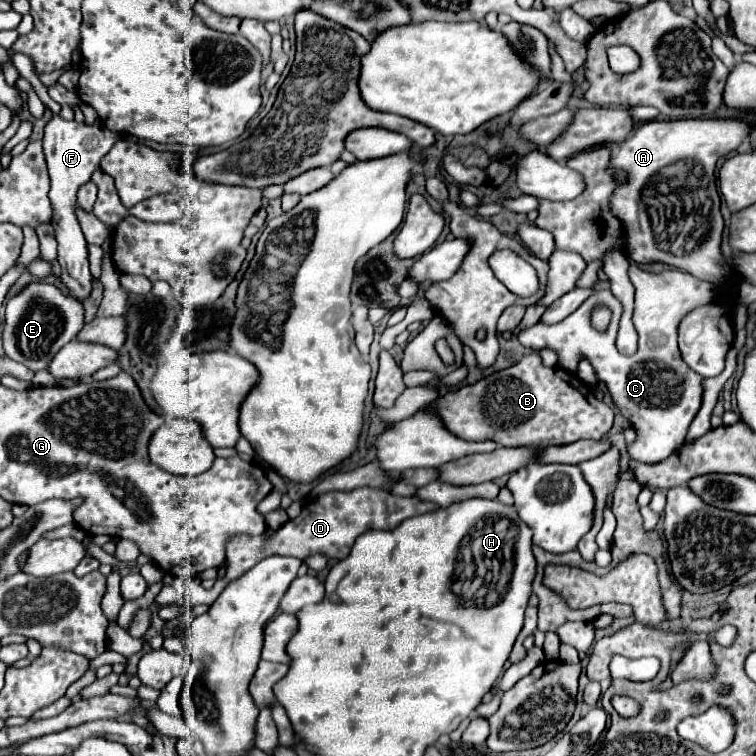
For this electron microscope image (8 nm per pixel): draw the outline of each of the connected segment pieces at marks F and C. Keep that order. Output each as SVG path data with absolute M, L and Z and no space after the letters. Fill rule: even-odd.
M53 113L51 121L45 125L45 137L43 137L43 149L45 159L49 165L51 175L51 191L49 197L55 207L53 217L53 229L55 239L59 243L59 265L61 265L61 283L69 289L69 295L77 301L83 301L91 295L91 273L89 273L89 261L87 261L87 241L83 237L83 231L79 227L79 221L75 217L75 203L77 203L77 191L83 183L87 183L93 175L93 171L99 167L101 159L111 151L115 141L119 139L117 133L109 131L101 125L81 125L77 121L65 121L59 113Z
M633 265L629 269L629 277L635 285L635 329L639 333L639 349L633 357L621 355L615 347L619 317L617 299L609 291L593 291L593 295L563 323L545 325L540 321L529 329L521 329L517 339L521 345L535 351L541 351L543 347L555 349L559 353L559 367L567 371L577 371L579 357L587 357L597 377L605 381L617 409L633 423L633 429L637 429L637 441L629 445L631 459L653 465L667 459L685 443L687 429L703 399L703 377L691 371L681 359L681 351L677 347L677 327L687 313L701 305L709 305L719 287L675 269L655 275L643 271L639 265ZM599 305L611 309L611 323L605 331L597 331L591 325L591 311Z

